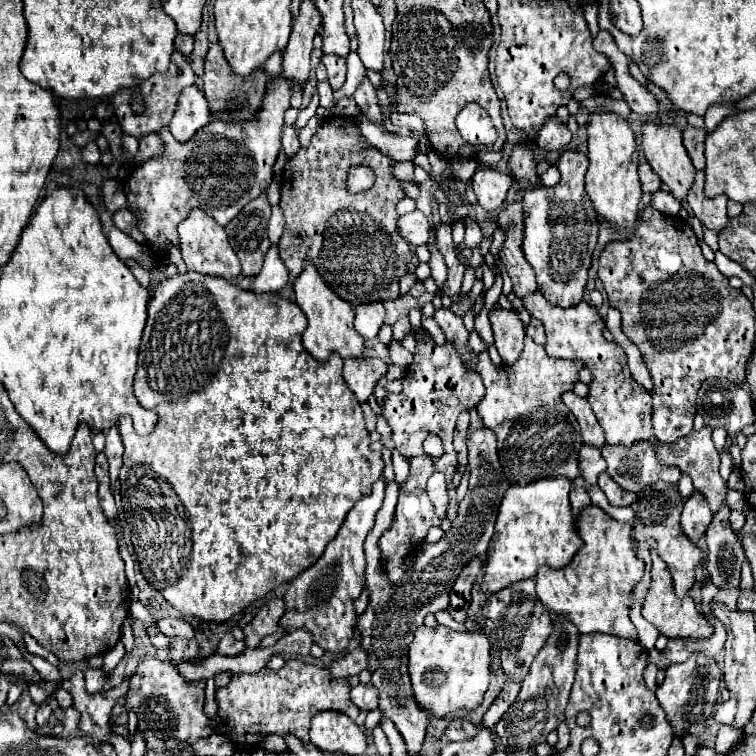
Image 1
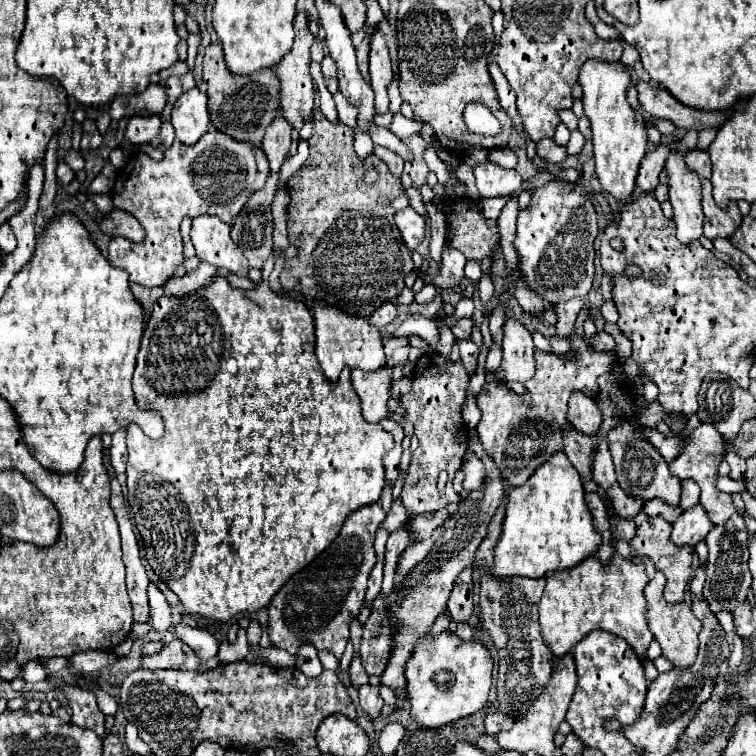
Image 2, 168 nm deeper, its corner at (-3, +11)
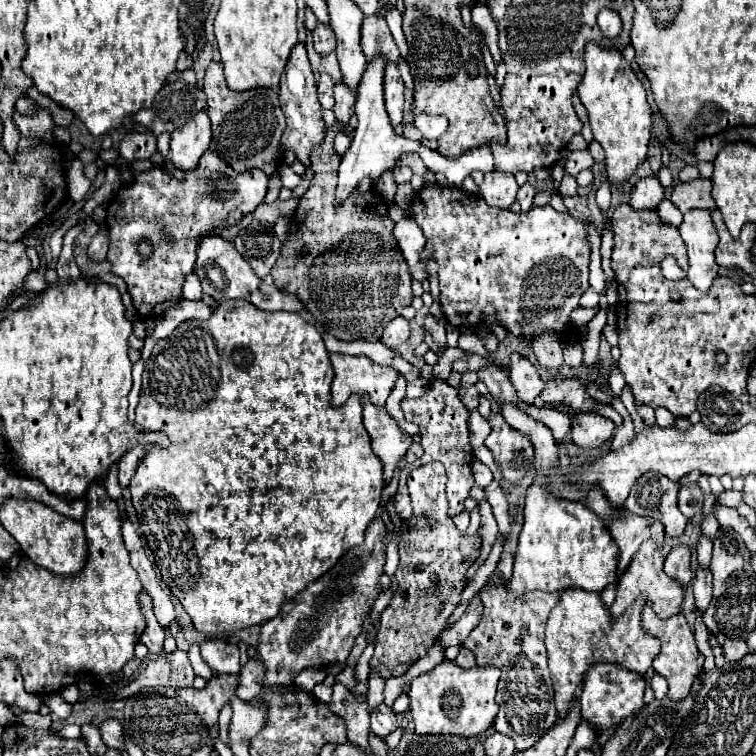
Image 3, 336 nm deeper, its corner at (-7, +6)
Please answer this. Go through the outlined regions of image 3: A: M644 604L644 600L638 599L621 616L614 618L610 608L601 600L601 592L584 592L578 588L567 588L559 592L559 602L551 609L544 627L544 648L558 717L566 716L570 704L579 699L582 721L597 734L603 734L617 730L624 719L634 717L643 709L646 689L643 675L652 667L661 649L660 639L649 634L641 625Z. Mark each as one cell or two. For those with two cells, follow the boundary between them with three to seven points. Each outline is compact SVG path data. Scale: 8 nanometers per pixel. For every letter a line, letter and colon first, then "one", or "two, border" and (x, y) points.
A: two, border (642, 675), (618, 663), (593, 663), (585, 671), (579, 698)

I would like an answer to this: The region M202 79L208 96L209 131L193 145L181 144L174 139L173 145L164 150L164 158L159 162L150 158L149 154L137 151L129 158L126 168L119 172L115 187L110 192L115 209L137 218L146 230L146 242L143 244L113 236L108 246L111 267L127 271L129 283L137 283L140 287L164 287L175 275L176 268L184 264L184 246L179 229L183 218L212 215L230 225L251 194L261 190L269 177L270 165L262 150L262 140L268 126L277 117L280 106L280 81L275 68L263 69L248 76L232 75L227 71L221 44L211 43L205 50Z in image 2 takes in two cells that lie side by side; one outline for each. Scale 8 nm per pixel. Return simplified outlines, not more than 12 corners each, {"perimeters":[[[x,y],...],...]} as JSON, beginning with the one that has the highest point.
{"perimeters":[[[220,43],[202,63],[210,125],[262,147],[277,117],[275,68],[227,71]],[[212,126],[159,162],[137,151],[110,194],[146,242],[111,237],[111,267],[164,287],[183,218],[230,225],[263,188],[262,147]]]}

